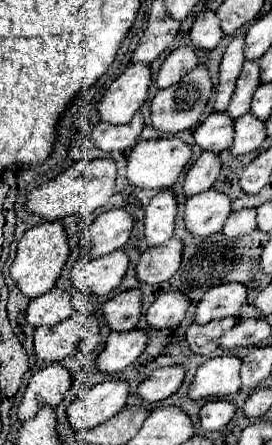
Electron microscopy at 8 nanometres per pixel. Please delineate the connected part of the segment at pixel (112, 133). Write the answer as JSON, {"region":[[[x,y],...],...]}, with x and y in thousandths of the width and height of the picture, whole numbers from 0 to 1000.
{"region":[[[496,254],[489,272],[474,281],[401,281],[401,276],[371,272],[342,290],[335,312],[349,317],[349,326],[371,339],[393,339],[393,344],[401,339],[460,339],[460,335],[482,335],[511,317],[526,285],[533,285],[526,258]]]}

